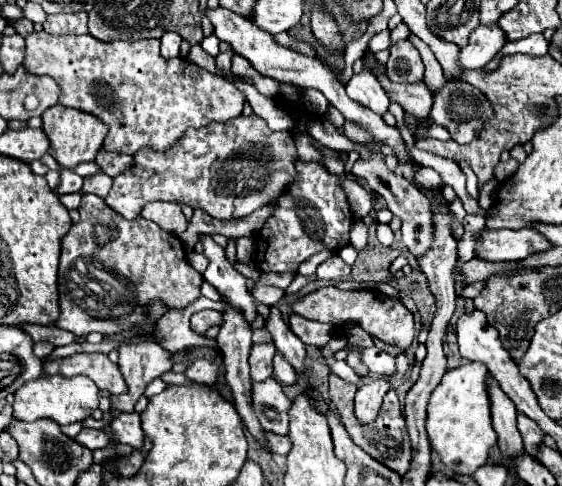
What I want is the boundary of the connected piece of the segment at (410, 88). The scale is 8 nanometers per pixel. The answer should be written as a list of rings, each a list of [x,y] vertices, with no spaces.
[[[373,70],[373,74],[381,80],[381,88],[389,96],[391,102],[397,102],[407,114],[411,114],[419,124],[427,120],[433,104],[433,96],[427,90],[425,82],[419,84],[393,84],[385,74]]]

